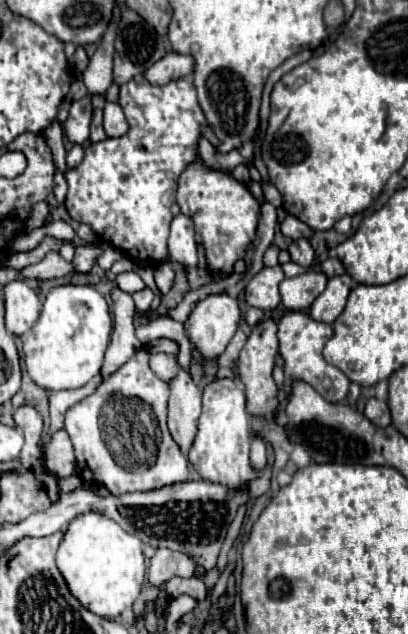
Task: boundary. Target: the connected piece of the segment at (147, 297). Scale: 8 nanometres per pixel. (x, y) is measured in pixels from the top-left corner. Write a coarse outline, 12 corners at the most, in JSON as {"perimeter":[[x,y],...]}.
{"perimeter":[[150,289],[134,293],[138,311],[150,309],[154,293]]}

